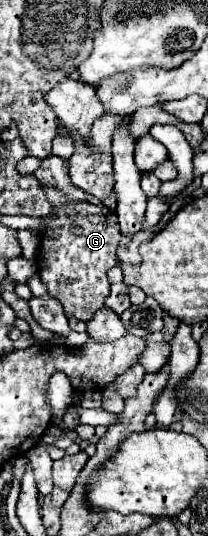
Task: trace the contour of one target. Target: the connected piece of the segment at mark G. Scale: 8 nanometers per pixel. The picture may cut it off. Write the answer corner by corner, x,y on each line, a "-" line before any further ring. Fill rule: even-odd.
42,184
42,188
54,212
44,218
46,228
40,236
40,250
36,254
38,272
48,286
48,294
60,300
60,304
64,306
66,316
88,322
92,320
96,310
104,306
104,300
110,294
110,282
106,274
112,266
116,266
116,250
120,242
116,212
90,202
66,204
66,200
62,200
62,192
54,192
54,188
50,188
48,184
-
52,228
60,230
58,236
52,236

